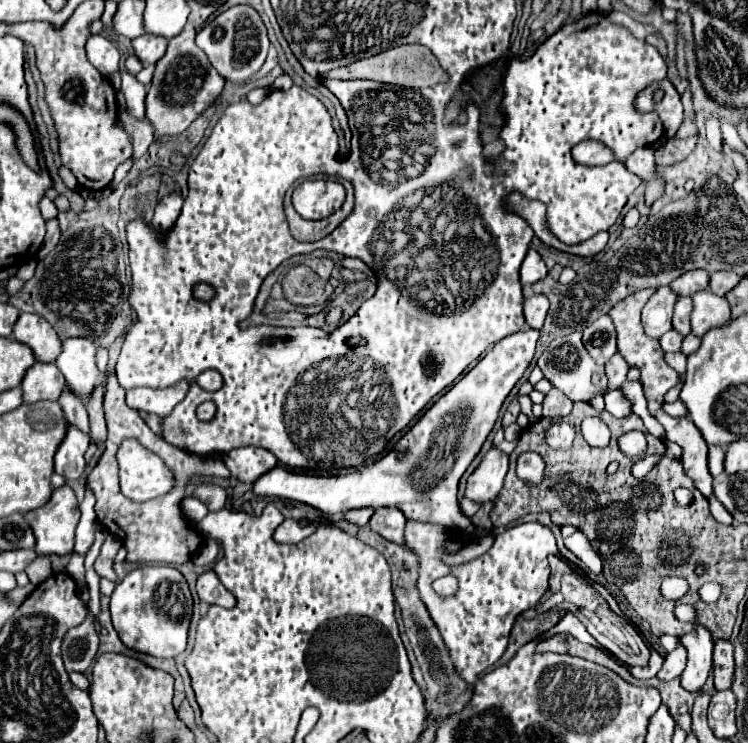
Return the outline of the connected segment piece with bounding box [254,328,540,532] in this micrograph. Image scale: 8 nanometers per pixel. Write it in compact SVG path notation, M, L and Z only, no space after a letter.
M524 328L506 340L500 340L460 382L432 404L432 408L398 440L392 452L378 462L364 466L364 470L348 470L342 476L322 478L276 466L254 482L254 492L260 496L296 500L324 514L344 514L354 508L394 506L404 512L408 520L444 526L450 532L462 532L470 526L470 520L458 506L458 480L480 452L506 396L532 362L538 336L538 330Z

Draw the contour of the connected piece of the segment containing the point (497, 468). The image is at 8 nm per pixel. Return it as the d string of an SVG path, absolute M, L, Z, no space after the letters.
M490 448L482 458L480 466L468 478L464 496L476 504L492 502L504 486L506 472L508 472L508 456L498 448Z

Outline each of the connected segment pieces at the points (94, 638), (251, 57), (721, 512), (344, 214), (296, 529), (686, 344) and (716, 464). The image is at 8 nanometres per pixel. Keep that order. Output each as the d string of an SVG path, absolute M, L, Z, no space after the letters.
M92 616L66 632L62 640L62 660L68 672L86 672L98 652L98 634L92 624Z
M234 6L216 16L198 32L196 44L206 52L212 66L224 80L238 84L250 80L262 68L270 46L266 36L266 26L262 24L258 12L252 6Z
M710 496L710 498L708 498L708 502L710 502L710 512L712 512L712 516L714 516L718 522L722 522L722 524L732 524L730 512L728 512L728 510L724 510L724 506L718 502L718 498Z
M344 180L344 186L346 186L346 202L342 204L342 210L338 210L330 218L322 218L322 220L304 220L292 206L292 200L290 200L292 188L286 192L284 210L286 210L286 218L290 222L290 232L294 234L294 238L298 238L302 242L320 240L326 234L330 234L338 226L338 222L342 222L342 220L346 220L350 216L350 212L354 210L354 188L352 188L352 184L348 180Z
M286 518L276 530L274 530L274 540L282 542L282 544L292 544L292 542L302 542L304 538L308 538L310 534L316 532L318 522L306 524L302 526L298 520L294 518Z
M688 334L686 338L684 338L684 342L682 342L682 354L684 356L690 356L690 354L694 354L698 348L700 348L700 338L698 336L694 336L694 334Z
M710 446L708 464L710 464L710 474L714 478L724 472L724 456L726 456L726 450L722 446Z

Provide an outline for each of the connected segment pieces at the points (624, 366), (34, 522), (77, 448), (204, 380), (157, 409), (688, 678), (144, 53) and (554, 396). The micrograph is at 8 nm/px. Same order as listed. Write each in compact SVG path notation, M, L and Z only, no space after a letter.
M616 352L608 362L606 362L606 374L610 378L610 386L618 388L622 380L626 380L628 374L628 362L624 360L624 356L620 356L620 352Z
M62 486L54 490L50 502L38 510L30 510L24 514L26 522L30 522L38 554L72 554L74 550L74 530L80 520L80 508L76 494L70 486Z
M68 426L66 438L62 442L62 448L58 448L54 460L56 460L56 474L64 476L66 480L76 480L84 474L84 454L88 450L90 438L86 434L78 434L72 426Z
M206 370L196 379L196 383L206 391L214 392L222 387L221 375L215 370Z
M182 380L166 390L154 388L132 388L126 392L126 404L138 412L154 412L160 418L168 416L170 410L186 396L188 382Z
M704 626L694 628L690 634L686 634L682 640L682 646L688 652L688 666L684 674L680 676L680 684L688 692L700 692L710 670L712 670L712 636L706 632Z
M142 34L132 40L132 48L136 56L142 60L142 64L156 64L168 46L168 38L156 36L156 34Z
M552 388L546 394L544 404L542 404L542 416L544 418L562 418L562 416L568 416L570 410L572 410L572 400L564 392Z

